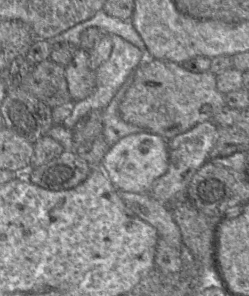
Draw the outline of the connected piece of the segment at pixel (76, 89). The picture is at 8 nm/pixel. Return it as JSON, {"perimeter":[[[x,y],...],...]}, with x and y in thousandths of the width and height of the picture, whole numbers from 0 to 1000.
{"perimeter":[[[313,162],[293,199],[261,223],[273,307],[293,341],[353,328],[382,294],[382,236],[361,226],[357,172]]]}

